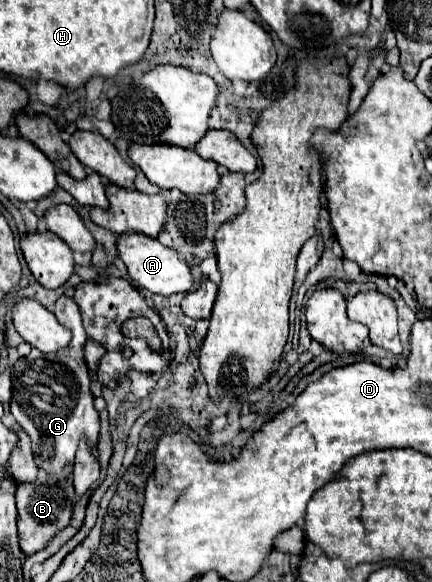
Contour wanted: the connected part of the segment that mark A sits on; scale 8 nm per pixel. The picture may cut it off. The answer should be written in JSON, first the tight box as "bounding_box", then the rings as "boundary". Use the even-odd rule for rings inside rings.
{"bounding_box":[117,232,193,296],"boundary":[[[127,232],[127,236],[117,238],[117,248],[119,248],[121,260],[129,270],[129,276],[145,290],[161,296],[171,296],[177,292],[187,294],[193,288],[193,274],[187,262],[183,262],[173,248],[163,246],[157,238],[147,238],[147,236]]]}

